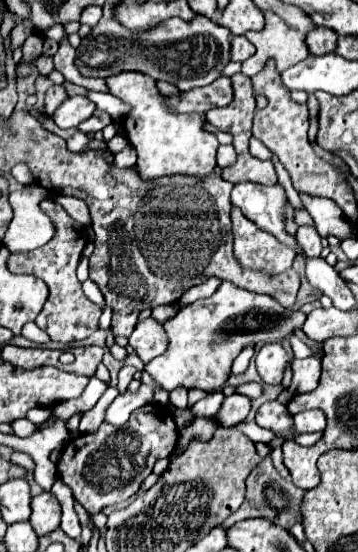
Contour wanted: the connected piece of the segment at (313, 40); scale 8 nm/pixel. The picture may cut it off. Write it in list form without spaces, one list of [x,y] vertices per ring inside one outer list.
[[[313,28],[305,38],[307,50],[311,56],[323,56],[329,52],[335,52],[337,46],[337,34],[327,28]]]

